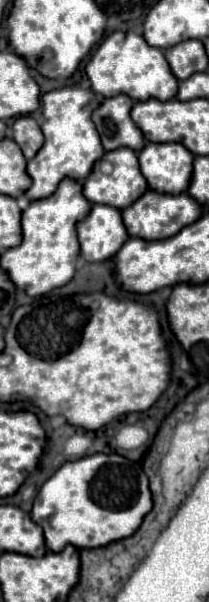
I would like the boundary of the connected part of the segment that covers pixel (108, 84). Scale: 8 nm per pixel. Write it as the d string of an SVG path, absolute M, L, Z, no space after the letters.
M132 31L110 33L96 47L90 61L86 63L86 75L90 79L92 91L98 97L112 97L116 93L124 93L134 101L146 101L146 99L170 101L176 97L178 89L178 79L172 75L162 49L150 47L142 35L136 35Z

